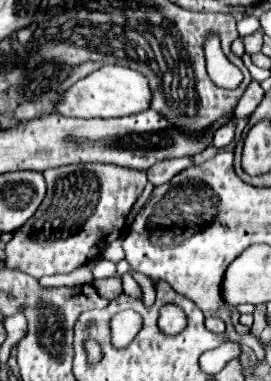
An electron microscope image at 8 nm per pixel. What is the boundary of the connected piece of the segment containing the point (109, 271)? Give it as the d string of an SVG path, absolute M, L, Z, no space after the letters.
M100 257L100 259L96 261L92 273L94 273L94 281L98 281L98 279L106 279L106 277L120 277L120 273L116 271L116 265L114 265L112 261L104 259L104 257Z

